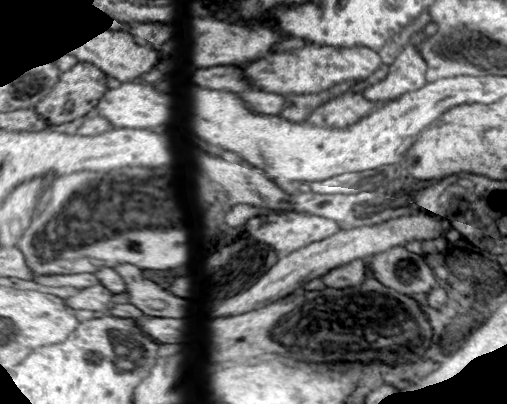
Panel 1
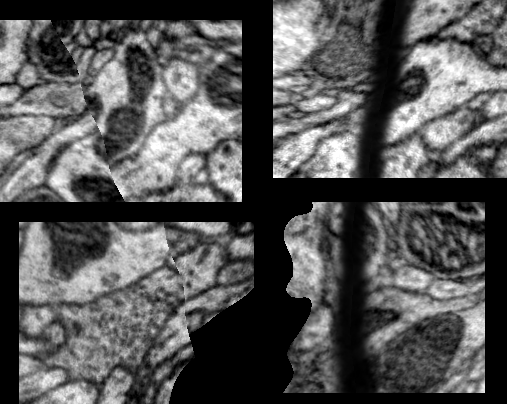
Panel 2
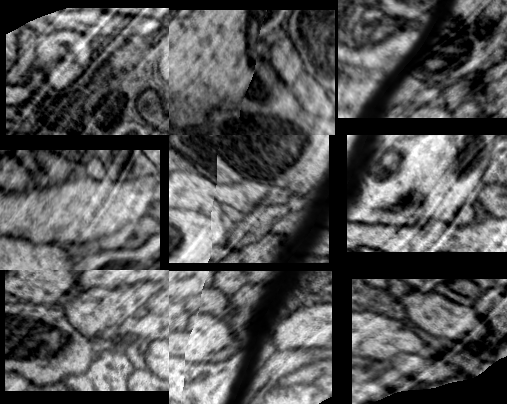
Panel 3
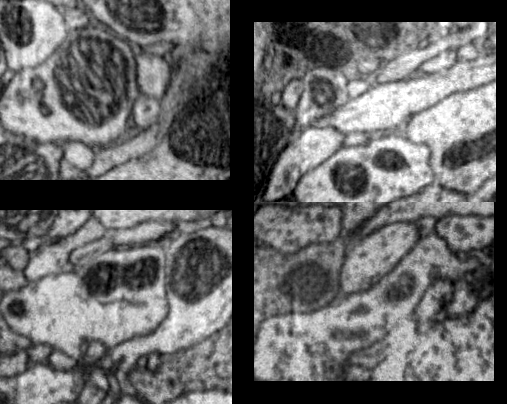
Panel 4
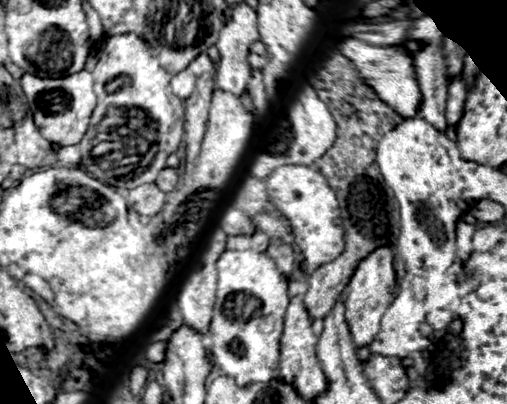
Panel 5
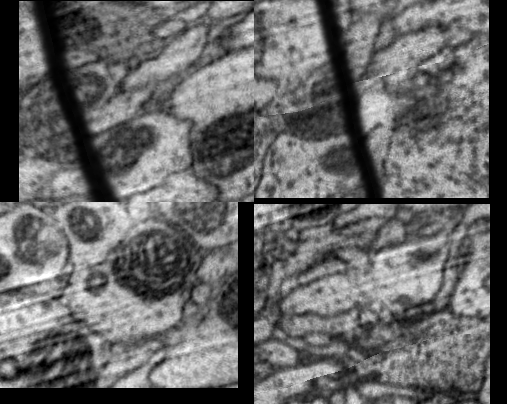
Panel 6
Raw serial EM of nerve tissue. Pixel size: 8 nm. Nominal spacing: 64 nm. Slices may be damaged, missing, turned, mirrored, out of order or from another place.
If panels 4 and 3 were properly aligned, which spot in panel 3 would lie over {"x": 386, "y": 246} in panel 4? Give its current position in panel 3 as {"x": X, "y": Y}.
{"x": 166, "y": 356}

